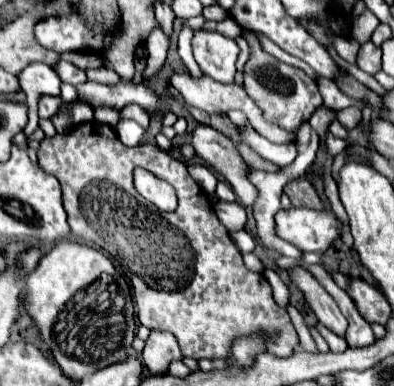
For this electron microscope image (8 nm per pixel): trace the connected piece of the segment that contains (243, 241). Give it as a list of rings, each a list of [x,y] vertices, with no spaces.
[[[245,230],[233,232],[231,238],[242,254],[251,252],[255,249],[255,242],[252,236]]]

